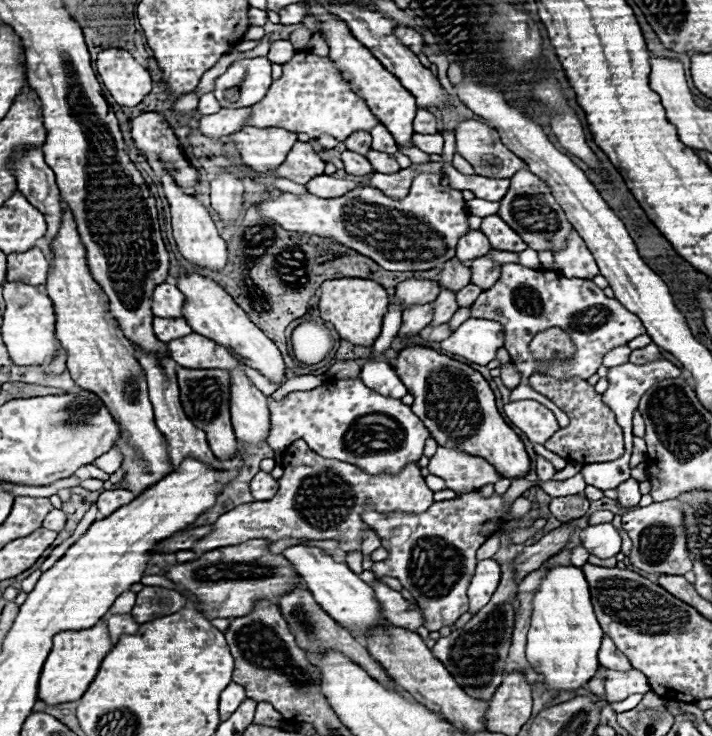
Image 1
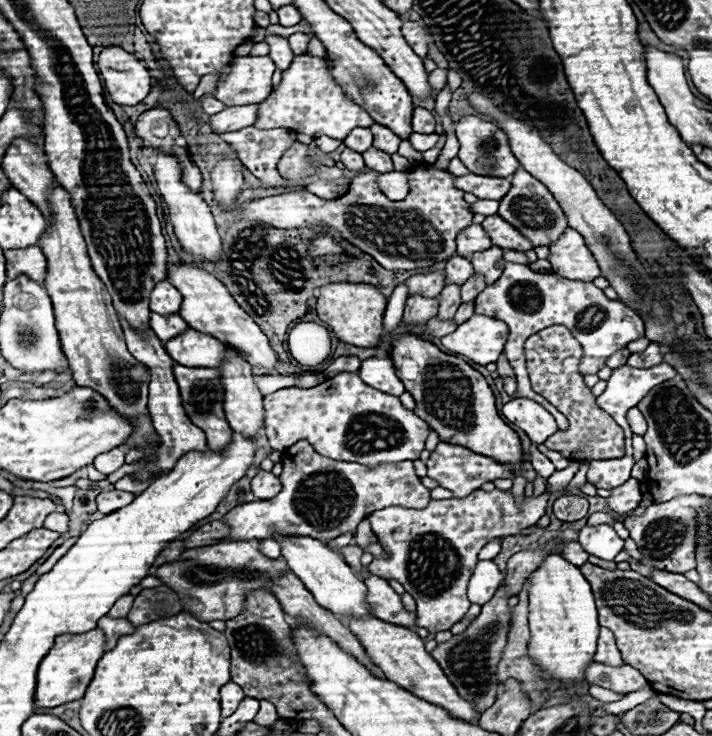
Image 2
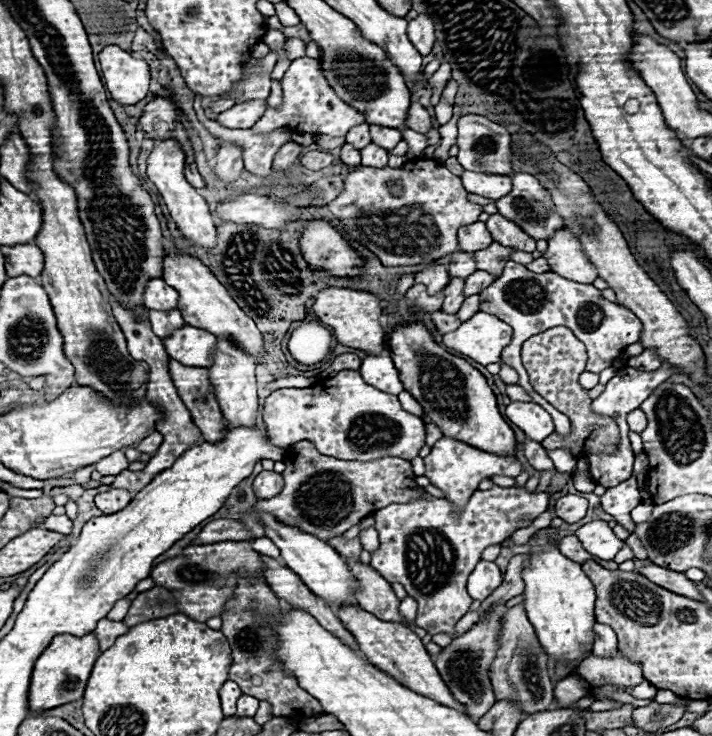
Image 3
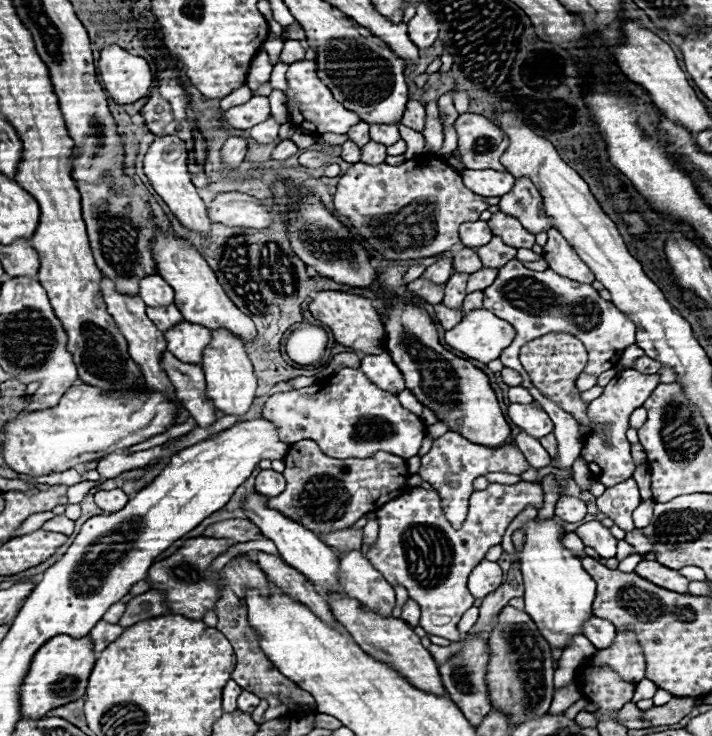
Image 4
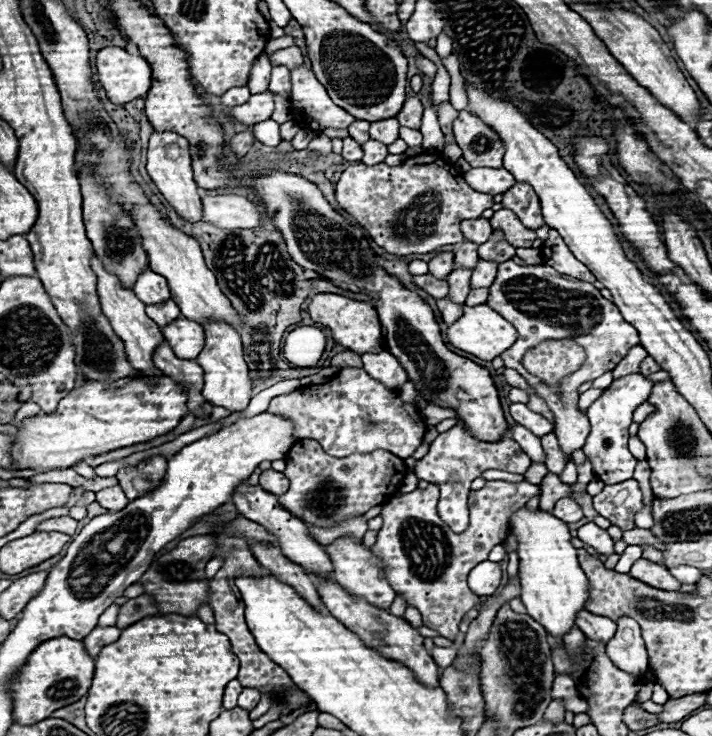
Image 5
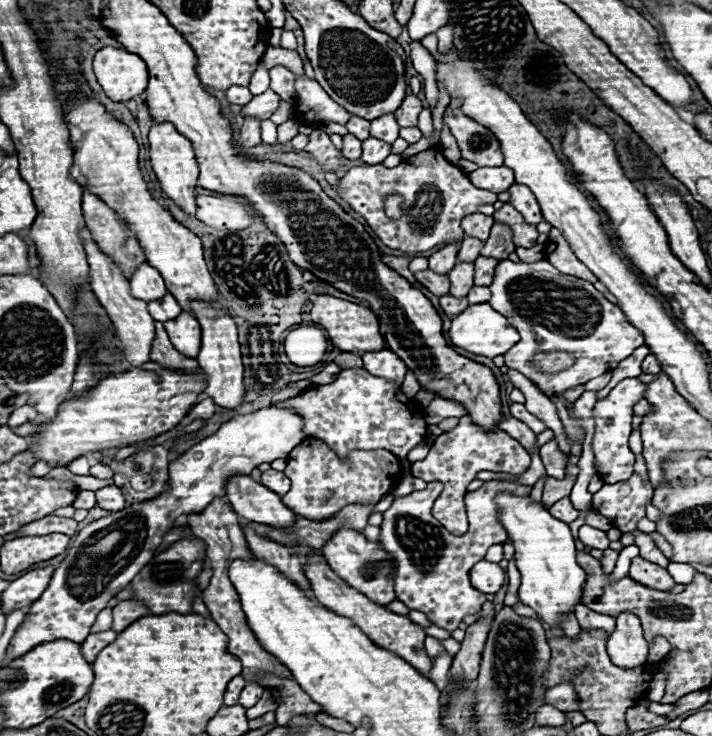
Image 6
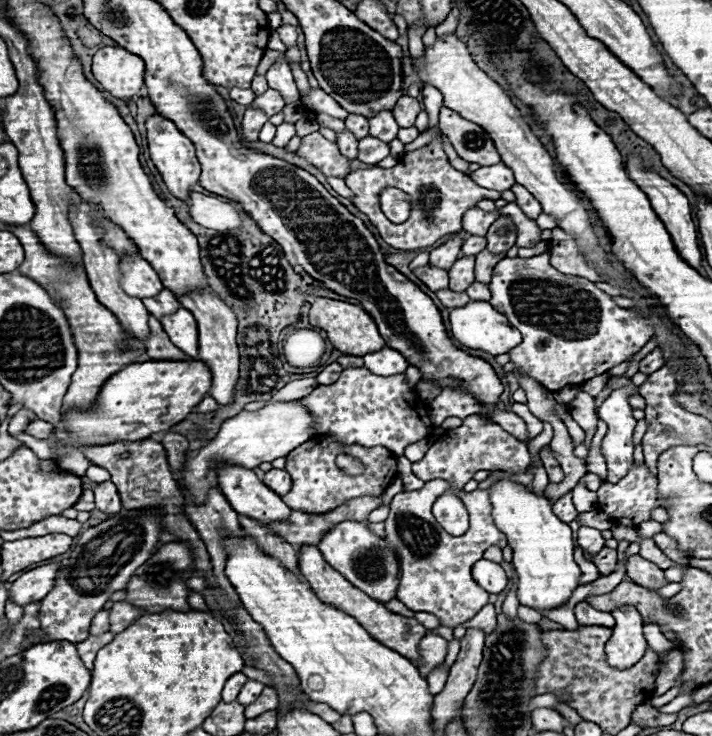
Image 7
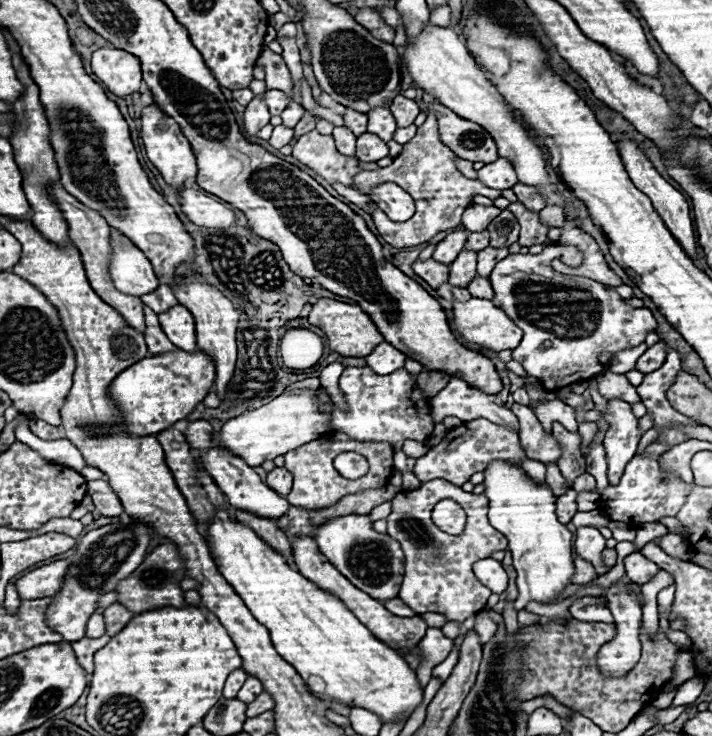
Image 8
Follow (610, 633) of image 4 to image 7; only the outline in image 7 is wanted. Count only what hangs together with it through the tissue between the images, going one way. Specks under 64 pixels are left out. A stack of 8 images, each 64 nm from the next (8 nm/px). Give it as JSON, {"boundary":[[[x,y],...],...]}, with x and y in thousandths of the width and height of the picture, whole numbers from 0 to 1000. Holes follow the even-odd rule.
{"boundary":[[[823,818],[809,821],[806,826],[809,842],[820,851],[851,851],[860,853],[862,851],[862,840],[857,832],[843,832],[843,829],[831,829],[831,823],[826,823]]]}

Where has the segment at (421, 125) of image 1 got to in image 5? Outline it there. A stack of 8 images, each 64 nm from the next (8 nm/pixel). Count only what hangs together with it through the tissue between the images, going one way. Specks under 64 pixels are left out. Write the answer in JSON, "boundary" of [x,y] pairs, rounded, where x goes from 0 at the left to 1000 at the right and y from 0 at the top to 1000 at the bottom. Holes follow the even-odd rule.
{"boundary":[[[573,133],[567,139],[567,147],[562,149],[562,155],[556,158],[562,171],[573,171],[573,174],[581,174],[581,177],[590,177],[590,168],[593,168],[593,139],[587,133]]]}

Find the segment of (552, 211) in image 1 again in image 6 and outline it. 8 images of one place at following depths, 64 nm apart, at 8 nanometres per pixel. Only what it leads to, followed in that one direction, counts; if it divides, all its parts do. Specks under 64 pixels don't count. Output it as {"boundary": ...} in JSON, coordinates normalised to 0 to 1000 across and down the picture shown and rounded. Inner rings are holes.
{"boundary":[[[722,250],[722,253],[716,253],[713,264],[716,264],[713,277],[719,277],[719,280],[736,293],[736,299],[739,299],[742,304],[753,307],[753,304],[758,304],[758,302],[764,299],[764,296],[761,296],[761,288],[758,288],[758,280],[756,280],[756,274],[753,274],[753,269],[750,269],[750,264],[744,261],[742,253],[736,253],[736,250]]]}

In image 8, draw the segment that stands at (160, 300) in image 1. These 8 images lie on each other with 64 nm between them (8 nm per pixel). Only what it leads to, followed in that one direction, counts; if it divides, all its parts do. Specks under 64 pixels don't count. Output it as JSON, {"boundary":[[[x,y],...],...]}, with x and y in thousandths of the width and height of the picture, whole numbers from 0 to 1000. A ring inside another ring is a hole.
{"boundary":[[[157,313],[154,334],[157,334],[154,370],[160,389],[169,397],[183,402],[202,402],[225,389],[222,375],[213,367],[213,359],[180,323]]]}

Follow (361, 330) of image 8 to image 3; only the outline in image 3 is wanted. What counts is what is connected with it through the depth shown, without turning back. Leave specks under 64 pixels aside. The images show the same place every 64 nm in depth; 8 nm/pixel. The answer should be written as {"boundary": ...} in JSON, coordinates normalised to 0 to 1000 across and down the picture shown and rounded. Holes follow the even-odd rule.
{"boundary":[[[455,391],[447,397],[438,421],[458,443],[466,446],[478,467],[520,481],[531,481],[539,473],[539,448],[534,443],[537,416],[534,416],[534,405],[525,402],[522,397],[494,394],[494,391]]]}

